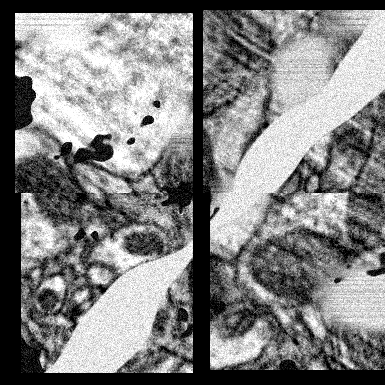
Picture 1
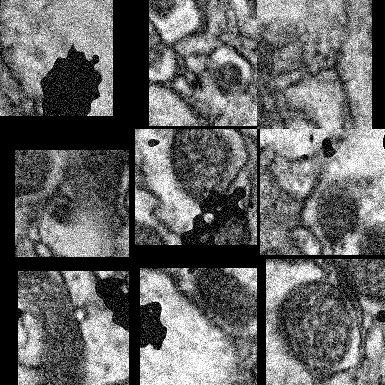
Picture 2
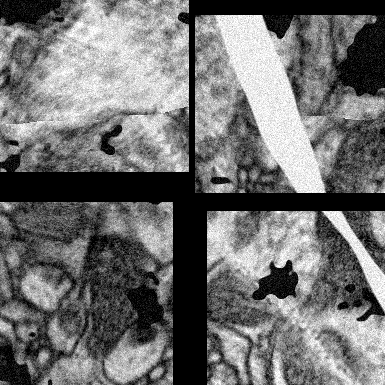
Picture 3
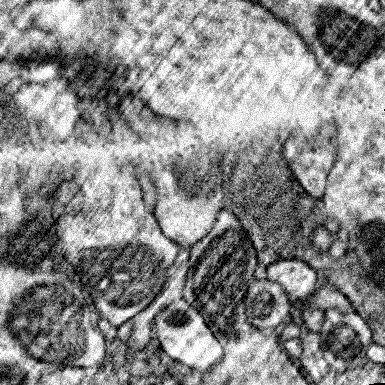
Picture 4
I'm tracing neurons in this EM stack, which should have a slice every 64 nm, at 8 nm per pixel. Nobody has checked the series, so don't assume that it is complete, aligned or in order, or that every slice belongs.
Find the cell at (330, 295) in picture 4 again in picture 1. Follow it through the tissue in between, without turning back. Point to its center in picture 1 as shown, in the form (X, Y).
(99, 277)

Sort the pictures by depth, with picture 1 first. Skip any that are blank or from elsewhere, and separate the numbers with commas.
1, 2, 3, 4

